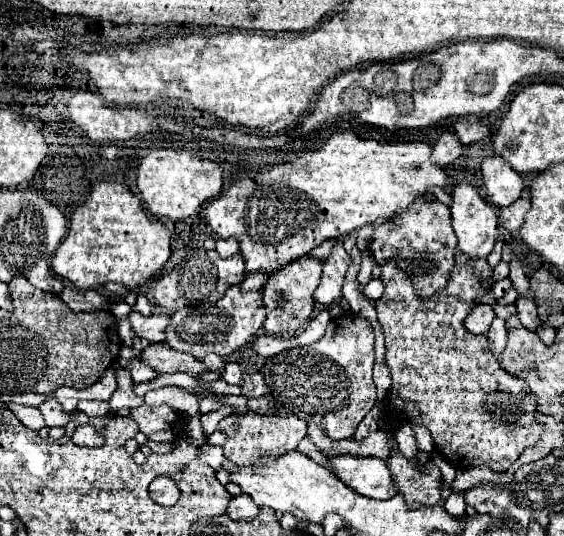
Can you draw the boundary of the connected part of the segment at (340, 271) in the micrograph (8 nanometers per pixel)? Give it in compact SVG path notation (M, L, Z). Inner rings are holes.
M339 241L333 247L333 253L325 259L325 269L321 277L321 285L317 287L315 301L323 305L333 305L341 297L341 289L345 283L345 273L351 265L351 257L343 249L343 243Z

